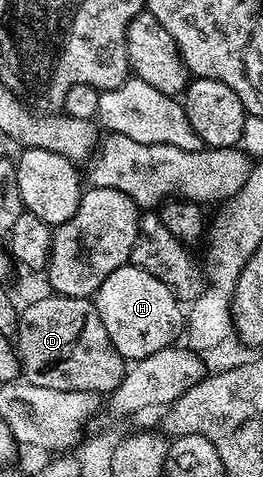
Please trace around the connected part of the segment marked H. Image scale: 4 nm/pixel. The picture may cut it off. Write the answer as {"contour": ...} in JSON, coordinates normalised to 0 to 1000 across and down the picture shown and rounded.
{"contour":[[[502,556],[437,564],[437,572],[376,597],[361,633],[392,690],[407,690],[407,706],[422,706],[422,723],[437,723],[479,757],[574,748],[574,740],[605,740],[605,732],[662,725],[684,702],[692,709],[711,677],[692,629],[673,627],[605,581],[574,581],[574,572]]]}

